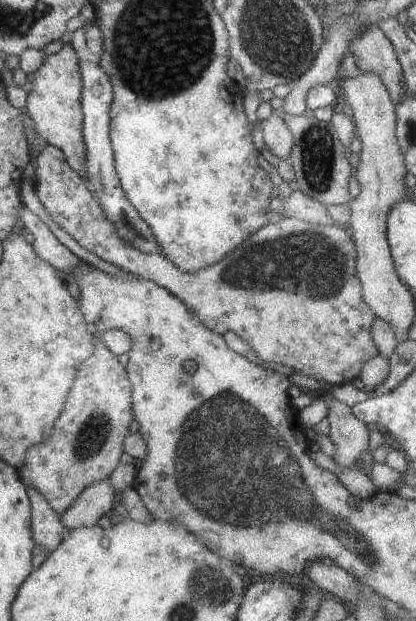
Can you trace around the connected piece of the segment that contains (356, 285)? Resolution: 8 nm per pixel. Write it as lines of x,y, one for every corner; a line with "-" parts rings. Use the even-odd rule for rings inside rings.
48,144
35,157
34,193
44,209
74,241
100,259
121,267
173,293
210,330
218,335
232,331
246,341
264,361
282,363
296,373
326,384
343,385
359,378
363,365
380,355
372,339
371,329
376,315
363,301
363,287
356,271
356,250
348,228
337,223
317,226
298,218
282,218
260,228
242,244
227,253
224,259
196,273
184,273
162,254
145,254
137,247
125,244
117,236
114,224
92,195
88,181
81,178
65,160
64,154

